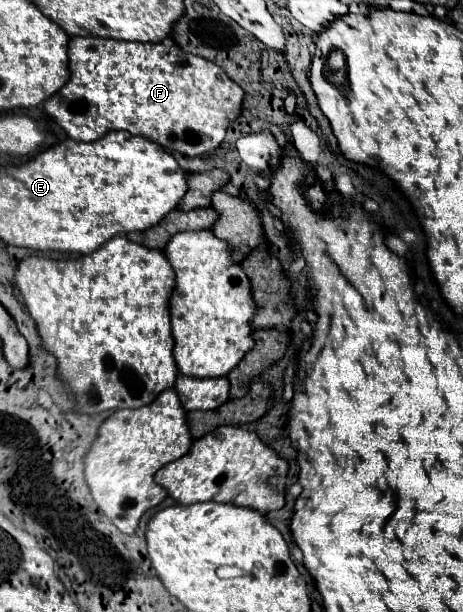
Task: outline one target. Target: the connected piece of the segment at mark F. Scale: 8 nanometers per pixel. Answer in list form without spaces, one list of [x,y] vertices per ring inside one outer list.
[[[72,36],[70,38],[70,80],[44,102],[44,110],[78,142],[94,142],[110,130],[128,130],[134,136],[146,136],[170,152],[184,156],[202,156],[216,150],[228,126],[240,116],[244,90],[232,82],[220,66],[188,54],[178,46],[166,44],[140,44],[120,42],[96,36]]]

